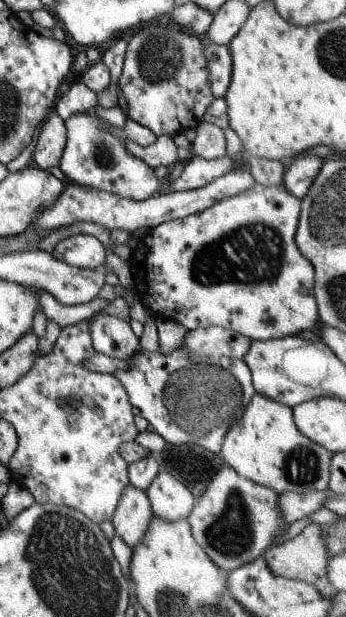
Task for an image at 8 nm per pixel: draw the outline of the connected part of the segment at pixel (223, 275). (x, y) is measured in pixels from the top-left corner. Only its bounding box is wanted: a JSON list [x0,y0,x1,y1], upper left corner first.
[128,182,319,340]

